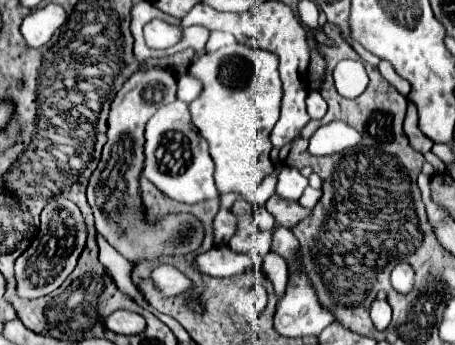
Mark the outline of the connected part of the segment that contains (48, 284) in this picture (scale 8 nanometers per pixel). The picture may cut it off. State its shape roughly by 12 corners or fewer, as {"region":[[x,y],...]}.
{"region":[[54,196],[16,260],[18,296],[54,292],[76,268],[88,230]]}

